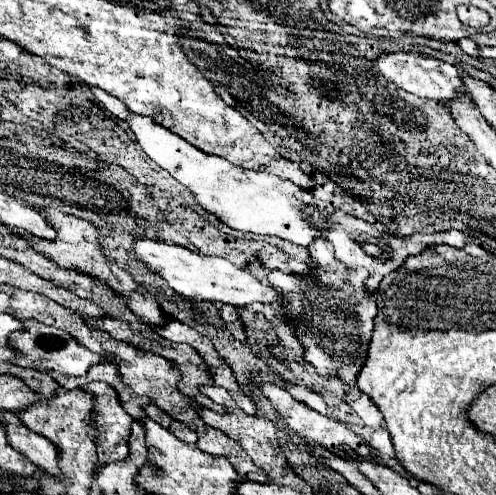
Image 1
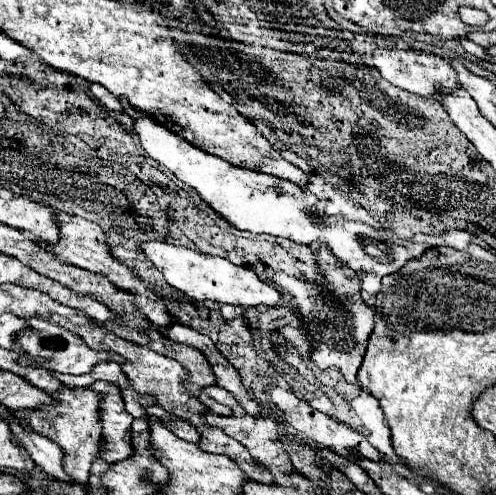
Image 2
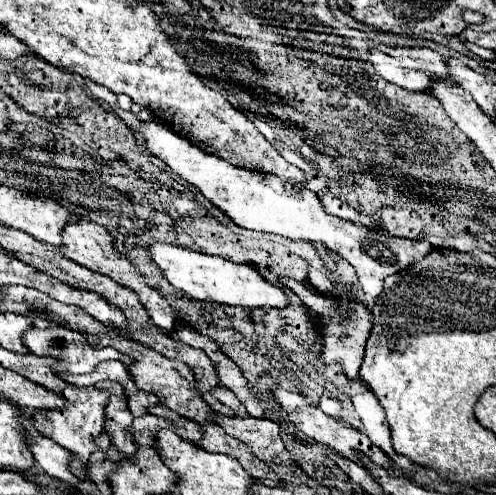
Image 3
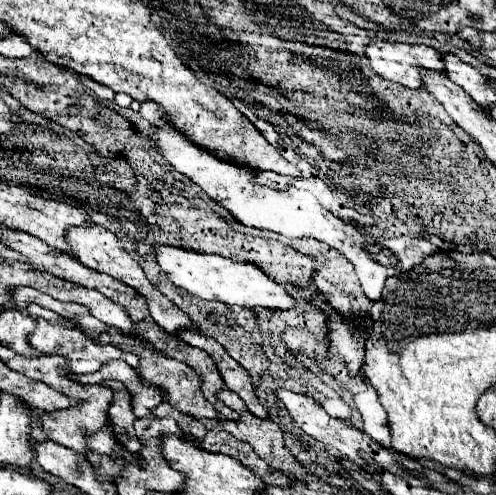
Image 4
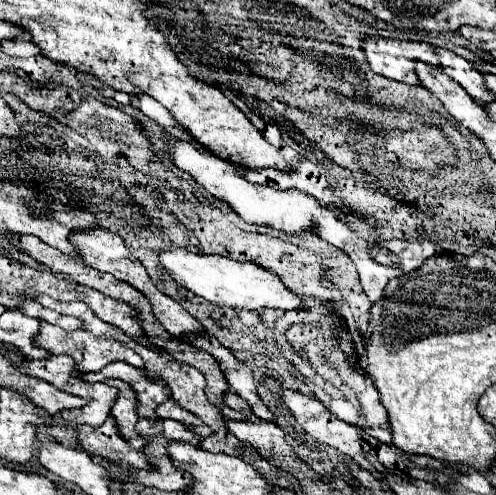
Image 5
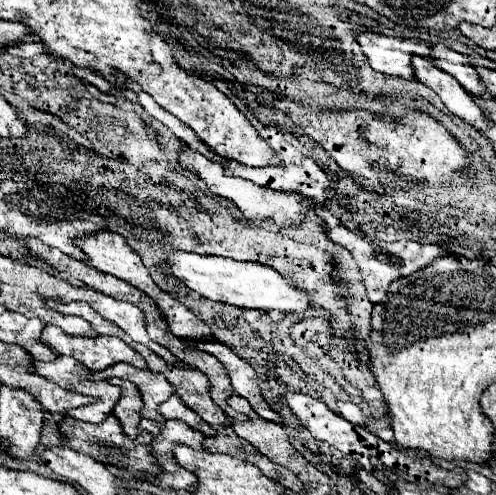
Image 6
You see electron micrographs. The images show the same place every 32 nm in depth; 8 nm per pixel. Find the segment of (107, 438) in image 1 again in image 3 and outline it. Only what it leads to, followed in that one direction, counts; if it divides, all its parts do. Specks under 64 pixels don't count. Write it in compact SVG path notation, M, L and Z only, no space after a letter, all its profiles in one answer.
M98 382L96 388L110 392L110 400L104 410L104 432L110 436L106 458L110 462L124 460L136 452L136 444L132 444L132 414L128 412L124 392L116 382Z

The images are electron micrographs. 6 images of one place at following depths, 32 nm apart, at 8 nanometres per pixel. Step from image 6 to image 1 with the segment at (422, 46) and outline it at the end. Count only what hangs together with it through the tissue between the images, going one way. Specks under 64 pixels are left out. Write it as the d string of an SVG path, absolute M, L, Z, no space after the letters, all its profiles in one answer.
M398 52L398 54L382 54L382 58L376 60L378 70L396 86L400 86L402 90L418 96L418 98L426 98L426 100L434 100L436 104L450 108L450 102L458 98L458 94L466 94L468 90L462 84L462 78L458 74L458 70L452 64L446 64L442 60L436 58L428 58L422 54L406 54L406 52Z

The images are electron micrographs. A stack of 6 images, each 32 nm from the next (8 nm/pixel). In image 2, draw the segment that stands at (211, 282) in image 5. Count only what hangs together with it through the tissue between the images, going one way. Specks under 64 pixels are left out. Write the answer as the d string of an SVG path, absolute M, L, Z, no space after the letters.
M142 242L138 246L138 250L146 256L146 260L154 268L158 268L164 274L166 282L172 288L176 288L190 300L196 300L196 302L214 300L220 304L232 304L232 306L240 306L240 308L250 308L250 306L258 306L258 304L264 304L264 306L282 304L282 294L274 286L264 284L250 268L236 266L226 258L206 256L196 250L168 244L168 242Z

